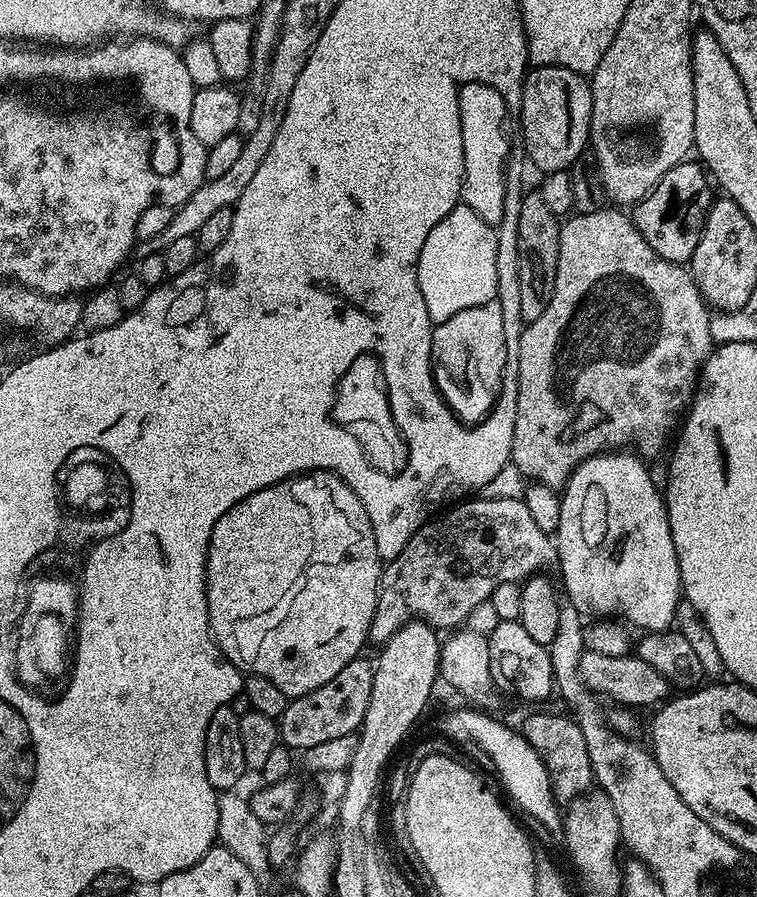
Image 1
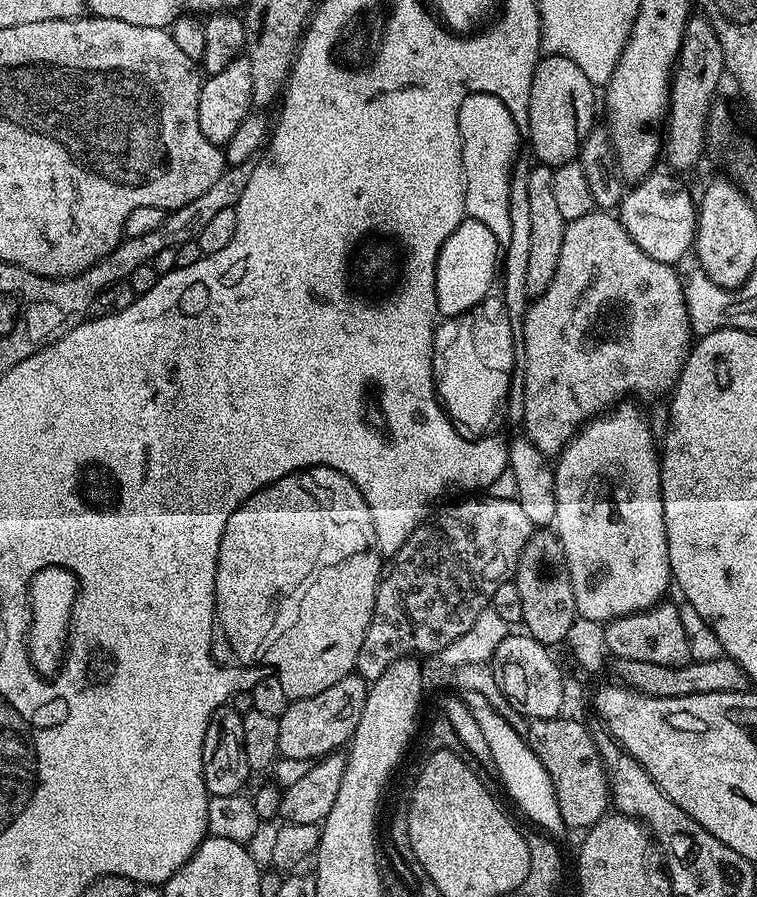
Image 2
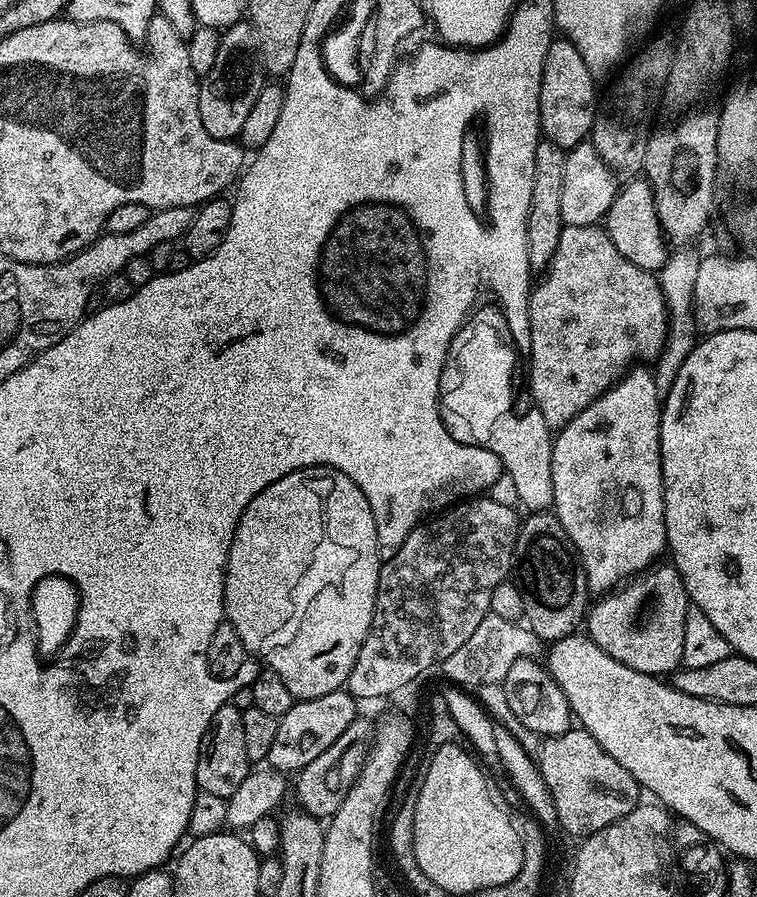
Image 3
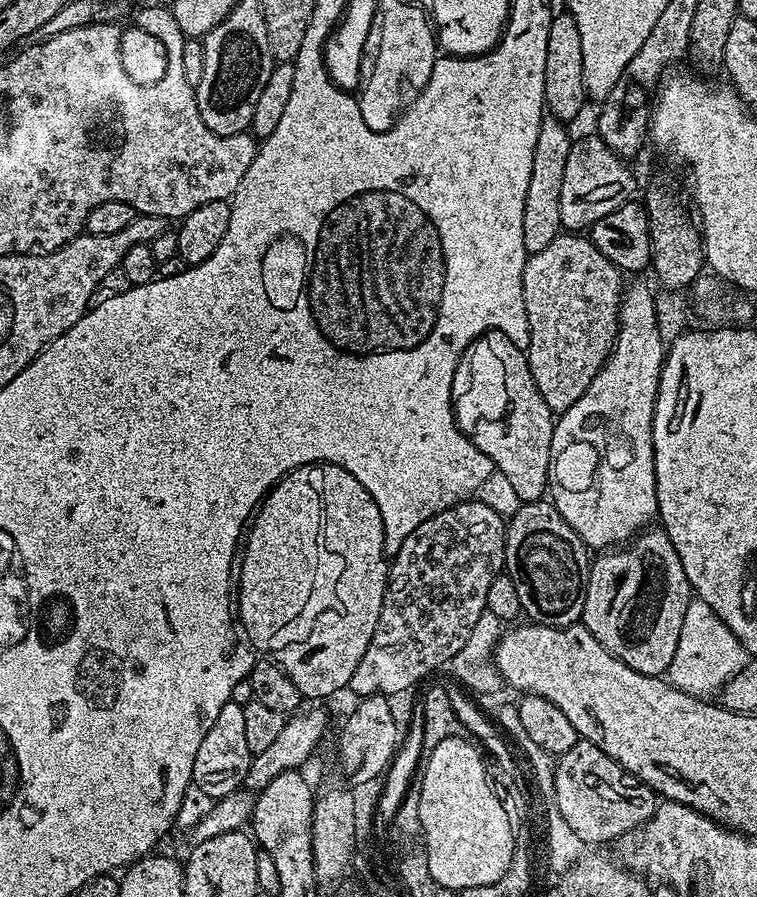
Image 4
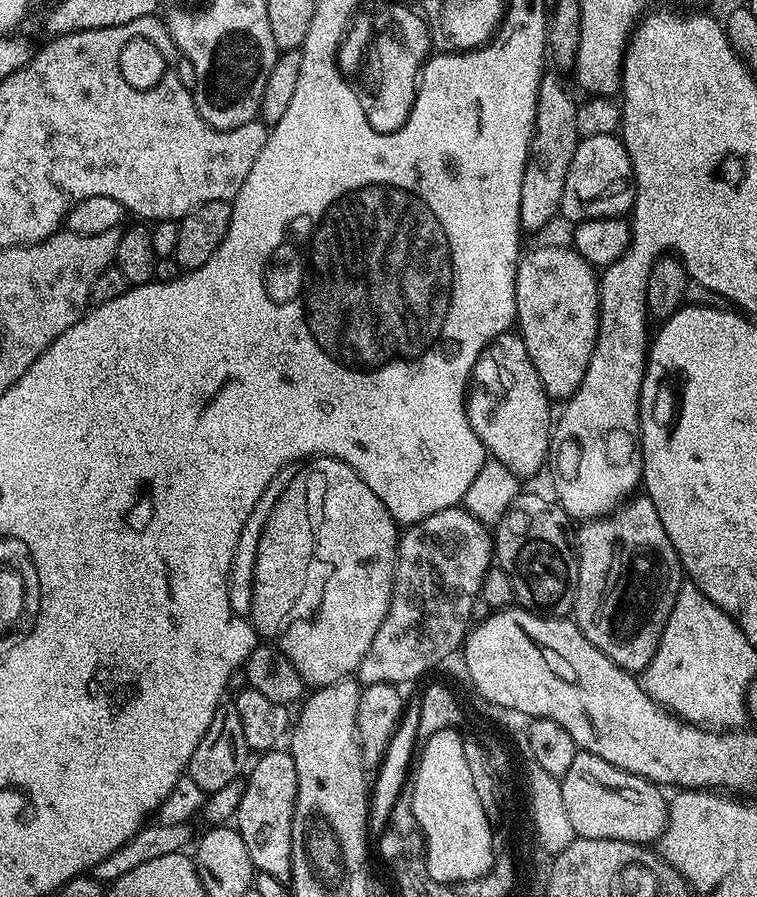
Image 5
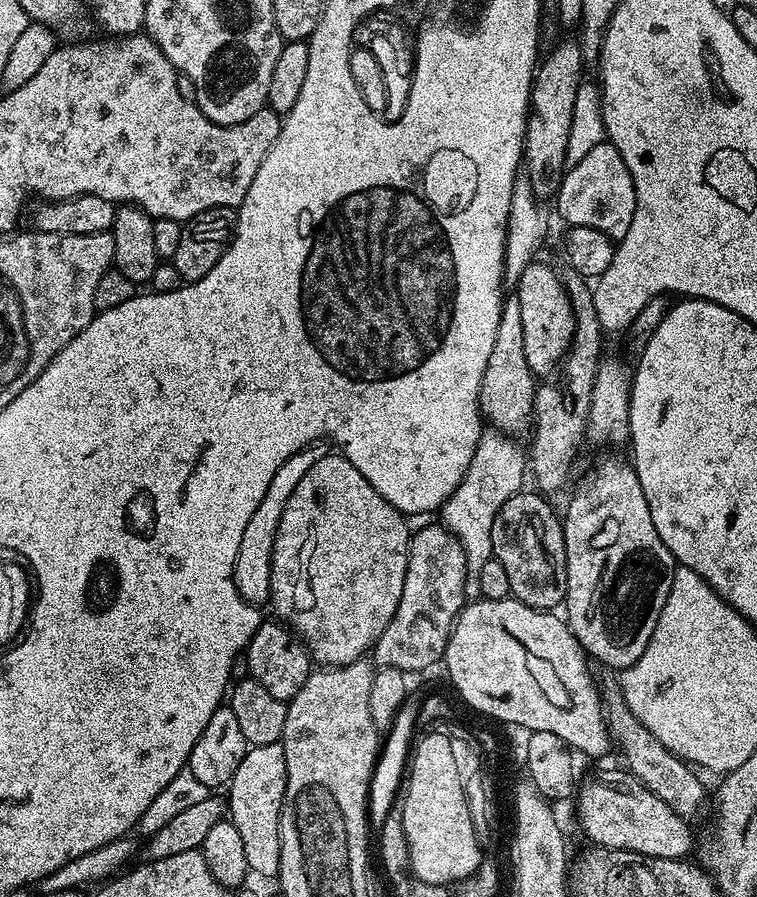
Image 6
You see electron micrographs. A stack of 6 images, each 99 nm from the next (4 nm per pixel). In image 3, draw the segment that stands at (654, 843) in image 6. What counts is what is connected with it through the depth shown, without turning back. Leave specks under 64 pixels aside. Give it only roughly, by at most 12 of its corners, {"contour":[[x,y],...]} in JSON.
{"contour":[[579,726],[541,739],[556,824],[583,838],[642,789]]}

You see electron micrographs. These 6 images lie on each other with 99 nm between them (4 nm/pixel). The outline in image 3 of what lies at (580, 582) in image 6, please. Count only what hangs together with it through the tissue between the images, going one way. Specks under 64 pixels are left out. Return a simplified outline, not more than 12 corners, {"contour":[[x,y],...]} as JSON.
{"contour":[[672,563],[597,600],[586,632],[657,678],[681,667],[690,601]]}

